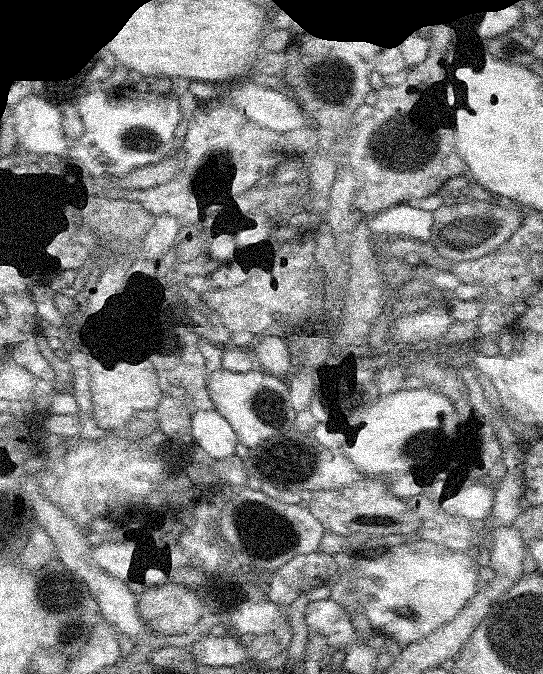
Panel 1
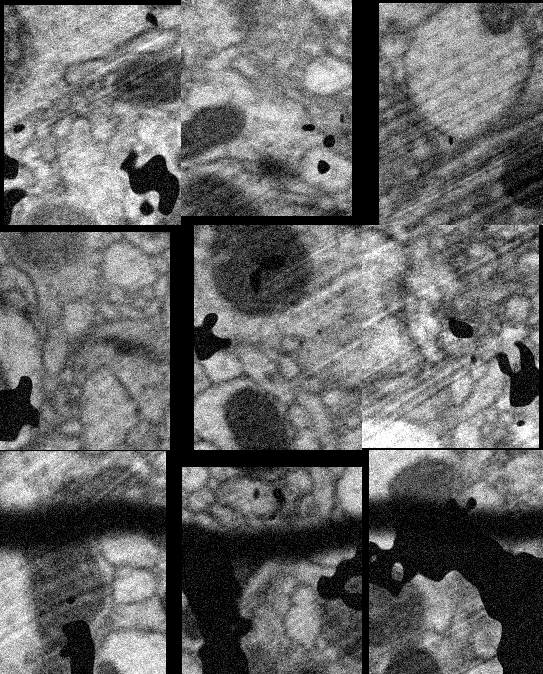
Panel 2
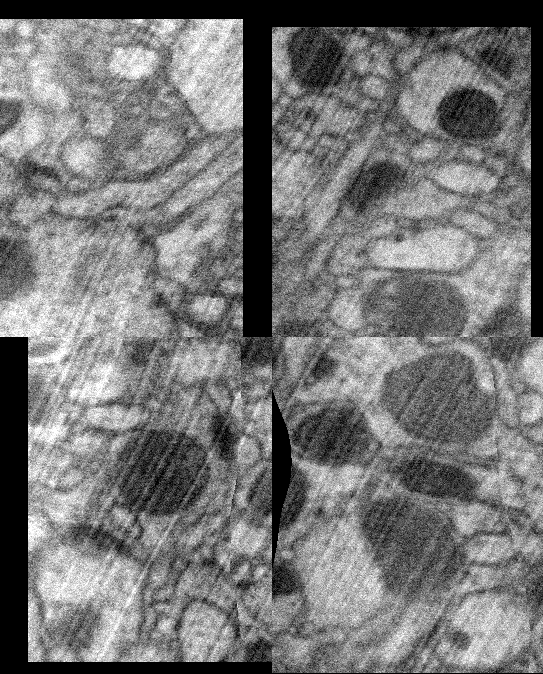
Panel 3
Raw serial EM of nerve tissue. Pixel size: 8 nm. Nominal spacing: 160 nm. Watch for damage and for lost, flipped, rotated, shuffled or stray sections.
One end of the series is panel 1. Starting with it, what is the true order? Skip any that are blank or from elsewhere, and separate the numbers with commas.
1, 3, 2

